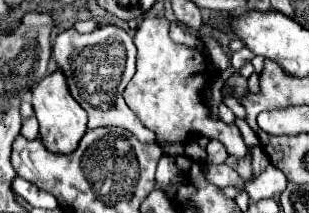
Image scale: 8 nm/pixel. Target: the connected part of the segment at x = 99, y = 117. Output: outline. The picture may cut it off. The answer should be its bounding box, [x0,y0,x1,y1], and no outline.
[53,25,157,143]

